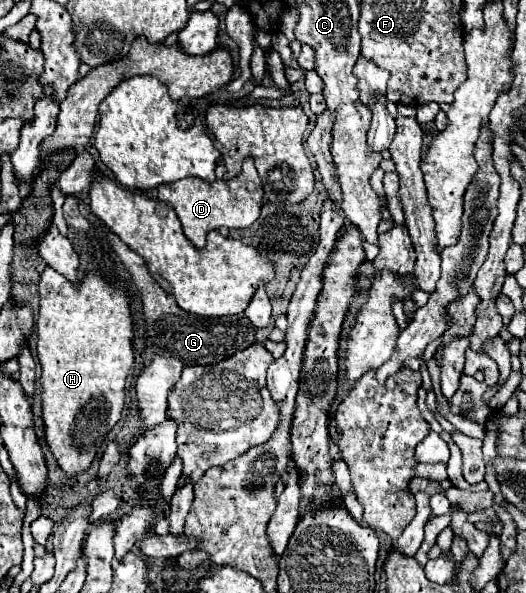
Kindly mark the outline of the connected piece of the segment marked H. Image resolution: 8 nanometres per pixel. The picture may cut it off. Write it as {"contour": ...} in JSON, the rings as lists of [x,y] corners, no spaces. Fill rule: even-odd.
{"contour":[[[45,267],[39,281],[37,355],[41,361],[41,401],[45,441],[65,475],[89,471],[107,433],[121,419],[125,407],[125,381],[133,365],[133,325],[129,299],[123,291],[89,273],[79,289]],[[43,279],[59,279],[61,287],[43,289]],[[43,295],[49,295],[43,296]]]}

